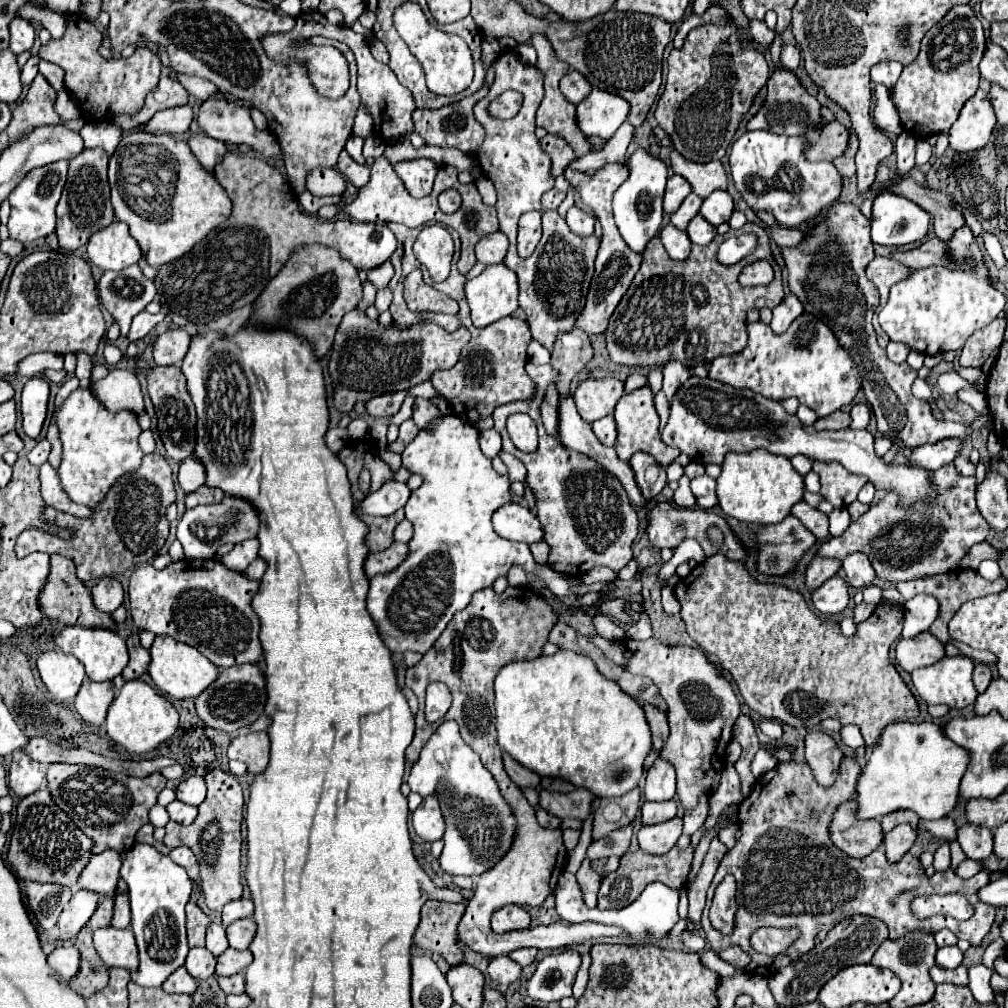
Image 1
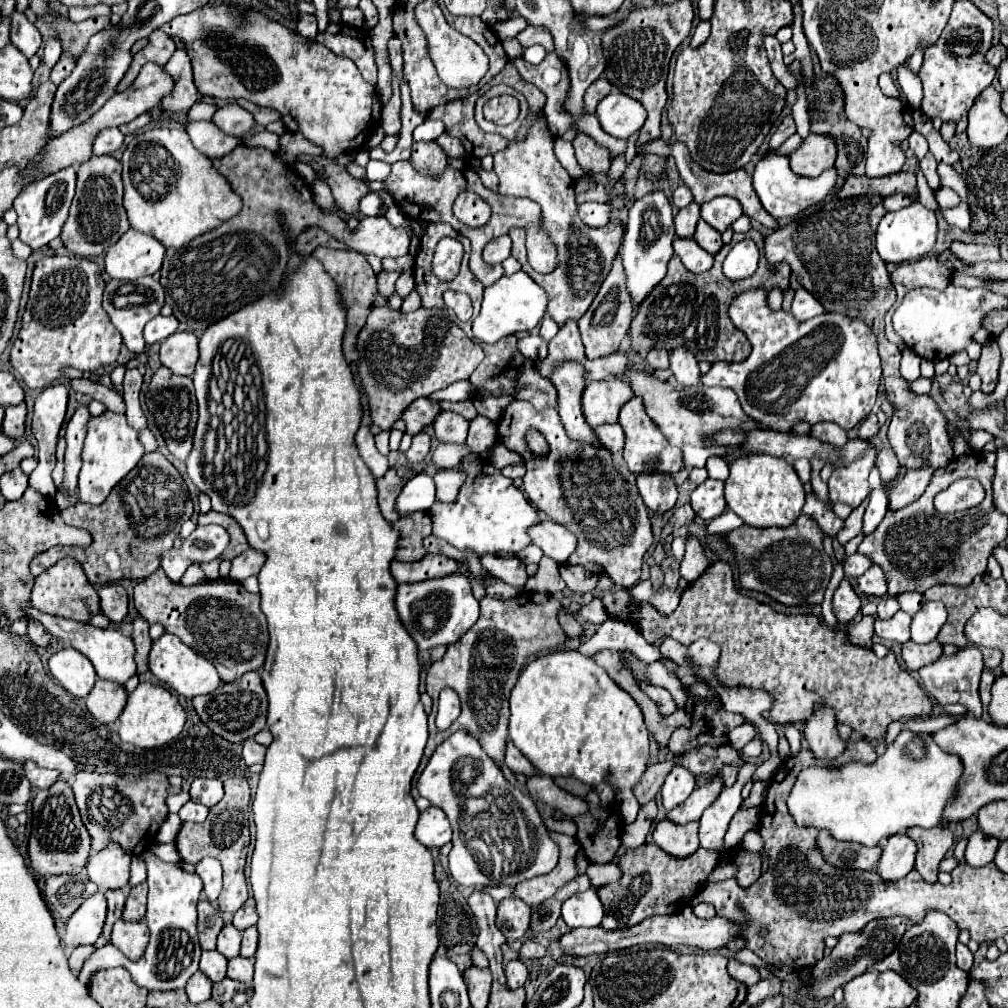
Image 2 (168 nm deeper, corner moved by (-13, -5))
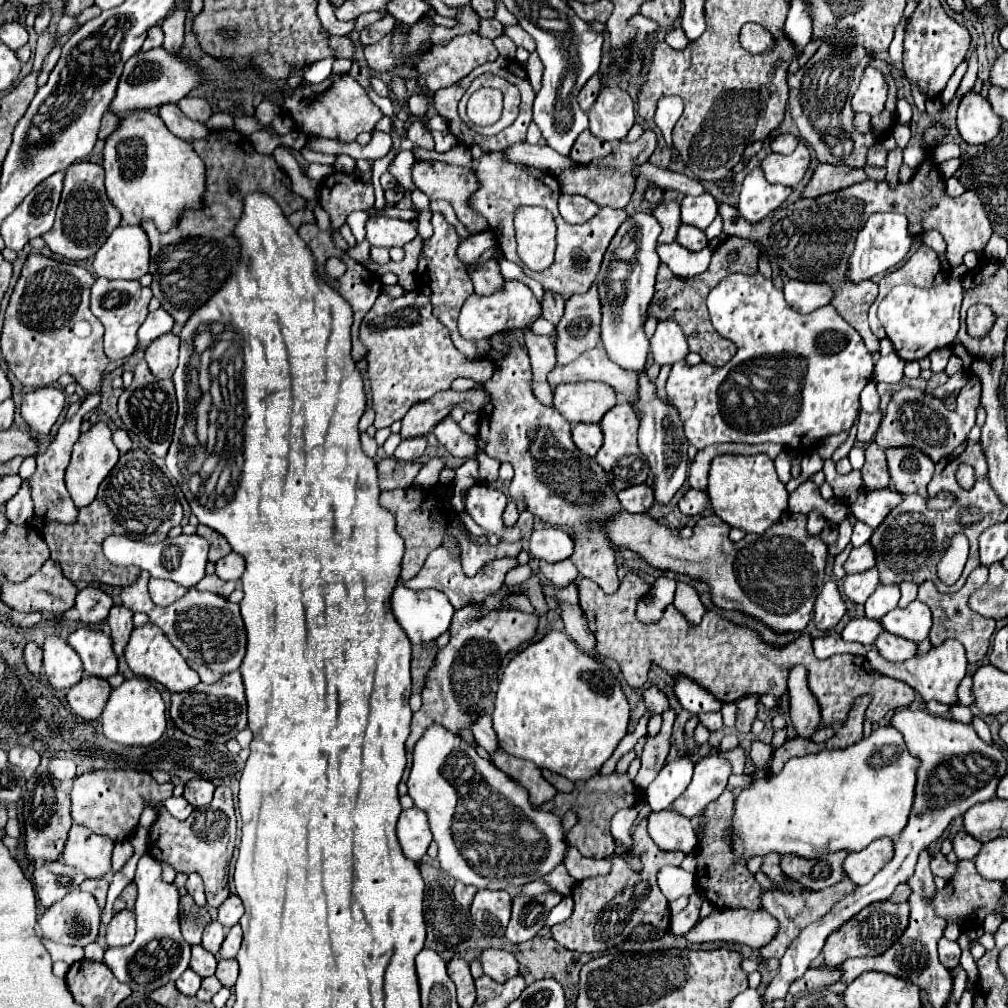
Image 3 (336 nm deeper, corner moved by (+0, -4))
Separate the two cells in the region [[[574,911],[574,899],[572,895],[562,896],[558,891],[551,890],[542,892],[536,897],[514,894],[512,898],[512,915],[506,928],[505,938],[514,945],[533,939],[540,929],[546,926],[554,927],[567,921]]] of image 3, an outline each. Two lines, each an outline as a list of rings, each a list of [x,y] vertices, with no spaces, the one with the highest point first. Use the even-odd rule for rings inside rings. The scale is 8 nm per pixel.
[[[558,891],[542,892],[536,897],[514,894],[512,915],[506,928],[505,938],[514,945],[533,939],[545,925],[545,919],[555,905],[562,901]]]
[[[565,895],[563,896],[562,901],[552,908],[550,914],[548,914],[548,918],[545,919],[545,925],[554,927],[563,921],[567,921],[572,915],[573,911],[574,899],[572,895]]]

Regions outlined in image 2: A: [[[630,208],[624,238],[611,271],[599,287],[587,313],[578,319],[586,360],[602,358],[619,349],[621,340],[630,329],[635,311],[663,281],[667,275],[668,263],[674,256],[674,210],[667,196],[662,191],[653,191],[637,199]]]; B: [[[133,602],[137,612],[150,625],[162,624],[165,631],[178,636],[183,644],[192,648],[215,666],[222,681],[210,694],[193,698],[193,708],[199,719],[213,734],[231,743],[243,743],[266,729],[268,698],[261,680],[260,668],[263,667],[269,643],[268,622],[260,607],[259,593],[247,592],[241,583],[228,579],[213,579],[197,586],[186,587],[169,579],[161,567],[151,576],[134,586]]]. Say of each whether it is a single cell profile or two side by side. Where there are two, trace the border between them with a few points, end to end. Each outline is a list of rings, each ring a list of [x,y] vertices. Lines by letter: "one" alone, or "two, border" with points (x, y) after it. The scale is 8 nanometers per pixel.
A: two, border (618, 255), (620, 256), (624, 272), (624, 285), (634, 311)
B: two, border (259, 671), (246, 671), (232, 681), (222, 682)

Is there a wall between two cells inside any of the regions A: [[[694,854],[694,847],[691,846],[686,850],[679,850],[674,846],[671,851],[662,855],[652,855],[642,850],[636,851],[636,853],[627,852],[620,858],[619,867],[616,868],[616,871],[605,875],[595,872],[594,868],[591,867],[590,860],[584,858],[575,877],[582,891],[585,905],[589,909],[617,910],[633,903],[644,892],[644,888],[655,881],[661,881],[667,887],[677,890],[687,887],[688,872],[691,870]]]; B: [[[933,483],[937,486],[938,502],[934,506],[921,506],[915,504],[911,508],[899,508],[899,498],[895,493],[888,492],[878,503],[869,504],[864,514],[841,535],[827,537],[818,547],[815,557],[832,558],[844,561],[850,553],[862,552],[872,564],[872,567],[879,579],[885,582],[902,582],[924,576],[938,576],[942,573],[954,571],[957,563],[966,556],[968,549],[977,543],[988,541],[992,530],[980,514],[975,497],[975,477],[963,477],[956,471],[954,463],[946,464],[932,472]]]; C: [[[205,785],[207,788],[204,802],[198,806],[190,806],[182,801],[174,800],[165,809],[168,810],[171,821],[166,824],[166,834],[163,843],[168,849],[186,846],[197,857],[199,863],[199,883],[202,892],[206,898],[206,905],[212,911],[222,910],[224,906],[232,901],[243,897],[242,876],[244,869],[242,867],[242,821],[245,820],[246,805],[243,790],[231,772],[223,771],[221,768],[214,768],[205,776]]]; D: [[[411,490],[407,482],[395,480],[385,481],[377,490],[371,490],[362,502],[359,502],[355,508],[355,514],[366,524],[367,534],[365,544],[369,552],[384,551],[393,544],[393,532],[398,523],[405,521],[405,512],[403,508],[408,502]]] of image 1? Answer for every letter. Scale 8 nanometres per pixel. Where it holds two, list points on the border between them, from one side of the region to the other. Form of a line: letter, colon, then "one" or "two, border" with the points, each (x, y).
A: two, border (602, 875), (596, 895), (597, 908)
B: one
C: two, border (197, 806), (196, 815), (190, 824), (171, 821)
D: two, border (402, 509), (400, 508), (387, 515), (363, 513), (358, 515)

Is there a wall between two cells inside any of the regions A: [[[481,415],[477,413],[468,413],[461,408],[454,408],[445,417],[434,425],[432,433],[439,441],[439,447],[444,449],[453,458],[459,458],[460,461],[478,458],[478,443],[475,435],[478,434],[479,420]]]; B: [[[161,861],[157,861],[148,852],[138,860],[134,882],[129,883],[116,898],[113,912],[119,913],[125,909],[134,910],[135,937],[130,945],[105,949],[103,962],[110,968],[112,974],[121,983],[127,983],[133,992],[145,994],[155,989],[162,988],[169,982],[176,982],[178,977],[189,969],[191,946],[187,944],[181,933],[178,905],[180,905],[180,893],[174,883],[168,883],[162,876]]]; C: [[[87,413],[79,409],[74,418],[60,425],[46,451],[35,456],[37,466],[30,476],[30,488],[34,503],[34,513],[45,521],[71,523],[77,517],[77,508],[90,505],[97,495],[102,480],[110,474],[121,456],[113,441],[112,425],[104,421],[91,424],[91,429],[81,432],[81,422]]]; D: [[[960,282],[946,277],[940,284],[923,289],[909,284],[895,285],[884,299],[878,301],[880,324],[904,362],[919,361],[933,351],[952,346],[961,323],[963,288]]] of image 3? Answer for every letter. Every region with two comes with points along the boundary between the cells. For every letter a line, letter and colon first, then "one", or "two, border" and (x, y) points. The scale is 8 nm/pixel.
A: two, border (448, 416), (465, 432), (474, 436)
B: two, border (132, 882), (136, 885), (133, 909)
C: two, border (81, 432), (72, 445), (70, 458), (64, 472), (64, 484), (76, 508)
D: one

